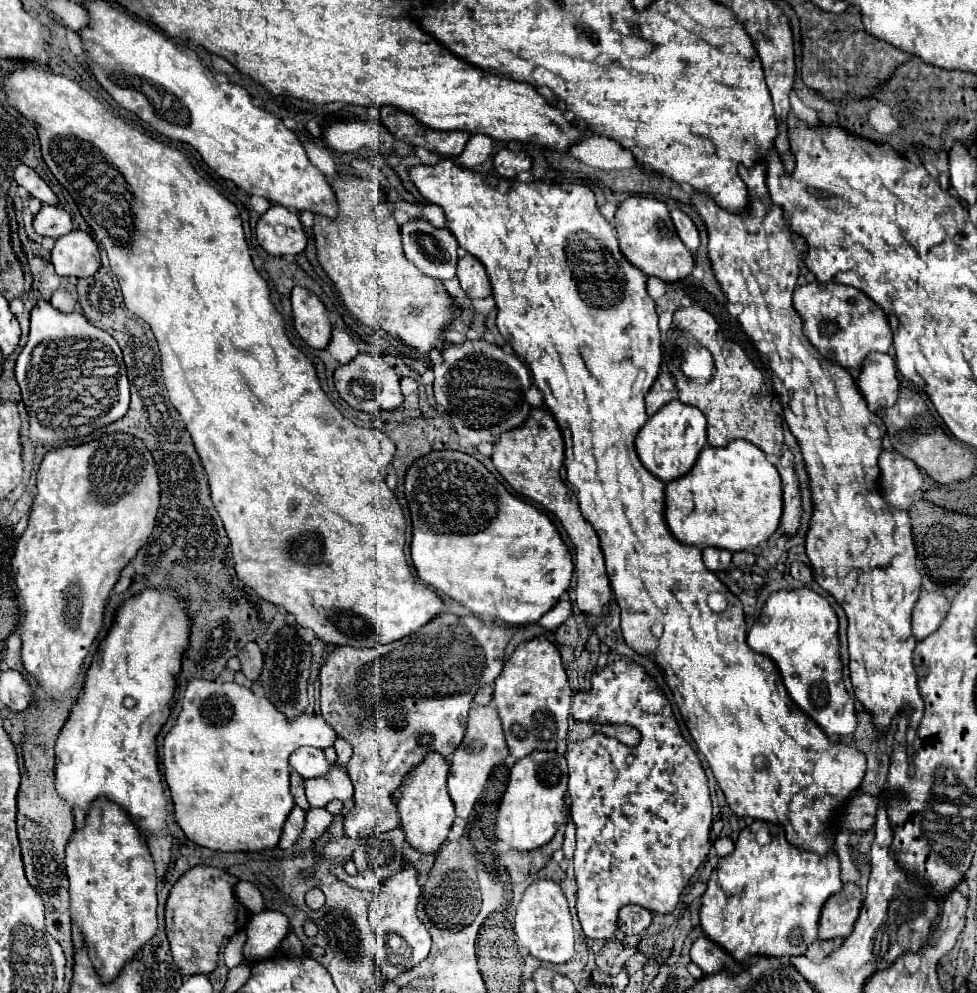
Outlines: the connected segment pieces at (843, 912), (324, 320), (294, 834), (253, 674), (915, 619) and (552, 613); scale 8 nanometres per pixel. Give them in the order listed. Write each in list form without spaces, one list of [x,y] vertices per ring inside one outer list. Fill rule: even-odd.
[[[846,883],[840,893],[828,897],[822,907],[820,915],[820,929],[818,939],[832,939],[832,937],[848,937],[854,929],[862,907],[862,895],[858,885]]]
[[[292,289],[292,313],[298,335],[314,349],[326,349],[332,339],[332,323],[324,303],[308,289]]]
[[[294,807],[284,823],[284,831],[280,837],[280,849],[290,849],[294,845],[294,839],[300,837],[302,827],[304,827],[304,817],[306,813],[300,807]]]
[[[248,643],[244,647],[244,651],[240,651],[238,655],[240,663],[242,663],[242,673],[252,681],[256,683],[260,673],[262,673],[262,667],[264,667],[264,655],[260,651],[260,647],[256,643]]]
[[[924,591],[912,613],[912,631],[918,641],[932,635],[948,613],[950,601],[938,591]]]
[[[564,597],[564,599],[560,599],[538,623],[544,627],[544,629],[556,629],[556,627],[560,627],[566,619],[570,619],[572,617],[572,603],[570,603],[570,599],[568,597]]]

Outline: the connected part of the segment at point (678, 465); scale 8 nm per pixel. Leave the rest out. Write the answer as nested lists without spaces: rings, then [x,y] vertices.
[[[672,399],[658,411],[654,417],[646,421],[642,431],[636,437],[636,453],[642,461],[642,465],[662,479],[664,483],[684,475],[688,469],[692,469],[698,453],[706,445],[706,417],[702,411],[698,411],[692,405],[686,405],[678,399]]]

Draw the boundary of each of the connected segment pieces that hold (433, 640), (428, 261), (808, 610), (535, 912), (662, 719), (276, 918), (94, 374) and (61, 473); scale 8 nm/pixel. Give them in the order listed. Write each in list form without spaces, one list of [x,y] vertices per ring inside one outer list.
[[[442,613],[438,619],[434,619],[432,623],[428,623],[426,627],[422,627],[422,631],[416,631],[414,635],[408,635],[406,639],[400,639],[398,643],[390,643],[390,645],[380,645],[380,647],[374,647],[374,649],[354,649],[354,647],[336,647],[326,663],[322,665],[320,669],[320,711],[322,711],[322,717],[334,727],[336,735],[346,739],[354,753],[348,761],[348,775],[354,783],[354,807],[344,815],[344,837],[352,837],[352,839],[360,839],[360,837],[366,837],[366,835],[374,835],[374,831],[382,829],[382,831],[392,831],[398,827],[398,813],[396,813],[396,805],[392,803],[392,793],[400,787],[404,775],[414,769],[416,765],[422,763],[422,759],[428,755],[428,753],[440,753],[442,757],[450,757],[454,753],[454,749],[460,745],[462,737],[464,737],[464,731],[466,731],[466,719],[468,719],[468,711],[472,707],[472,701],[474,701],[474,695],[476,691],[482,687],[482,685],[488,685],[488,683],[494,683],[494,679],[500,675],[502,671],[502,665],[504,665],[504,647],[506,643],[510,641],[512,637],[512,629],[502,629],[502,627],[486,627],[482,623],[482,619],[478,617],[458,617],[458,615],[452,615],[452,613]]]
[[[424,217],[416,221],[408,221],[402,225],[402,245],[404,245],[404,255],[424,273],[430,277],[436,277],[440,281],[456,277],[456,263],[458,263],[458,241],[454,235],[444,227],[438,229],[430,225]]]
[[[808,587],[772,593],[748,633],[748,645],[776,663],[794,703],[812,717],[826,735],[854,733],[856,711],[842,681],[838,617],[822,595]]]
[[[536,881],[526,891],[514,917],[514,929],[520,943],[540,961],[568,963],[574,955],[574,929],[566,897],[554,881]]]
[[[614,661],[608,663],[606,667],[596,667],[592,671],[590,677],[592,689],[588,693],[580,693],[574,697],[572,703],[572,717],[580,719],[580,721],[590,721],[590,723],[598,723],[598,725],[630,725],[636,727],[642,735],[642,741],[636,747],[628,747],[618,743],[612,737],[606,735],[592,735],[590,739],[582,741],[582,745],[572,745],[566,743],[566,761],[568,761],[568,769],[570,769],[570,783],[568,783],[568,791],[572,793],[572,821],[576,825],[576,853],[574,853],[574,871],[576,871],[576,881],[578,881],[578,901],[576,901],[576,909],[578,909],[578,919],[582,925],[582,931],[586,937],[590,939],[610,939],[616,931],[616,921],[618,921],[618,911],[624,905],[640,905],[652,913],[670,913],[678,899],[680,893],[684,891],[684,887],[688,885],[688,881],[692,879],[692,875],[698,871],[698,867],[704,863],[708,849],[710,849],[710,825],[712,825],[712,801],[710,801],[710,789],[708,789],[708,779],[706,773],[694,753],[694,749],[690,747],[690,743],[680,735],[676,717],[672,713],[672,705],[670,701],[664,697],[662,689],[656,685],[656,681],[646,673],[646,669],[638,663],[626,663],[626,661]]]
[[[265,909],[252,915],[246,927],[246,959],[264,959],[270,957],[288,935],[289,922],[287,917],[278,912]]]
[[[40,299],[30,313],[30,335],[16,361],[16,381],[30,417],[30,439],[46,445],[90,435],[126,415],[130,403],[116,339],[88,323],[82,313],[62,313],[46,299]]]
[[[108,433],[90,443],[48,451],[36,475],[36,489],[28,527],[12,559],[12,575],[18,587],[24,667],[36,677],[48,697],[60,699],[78,679],[82,661],[102,627],[104,605],[120,571],[152,533],[160,507],[160,481],[156,461],[142,439],[126,433]]]

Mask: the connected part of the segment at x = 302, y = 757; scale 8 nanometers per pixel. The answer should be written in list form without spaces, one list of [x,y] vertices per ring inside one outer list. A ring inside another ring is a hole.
[[[300,747],[290,755],[290,765],[292,769],[296,769],[304,779],[314,779],[314,777],[322,777],[324,773],[328,773],[330,763],[326,761],[322,749],[316,747]]]

